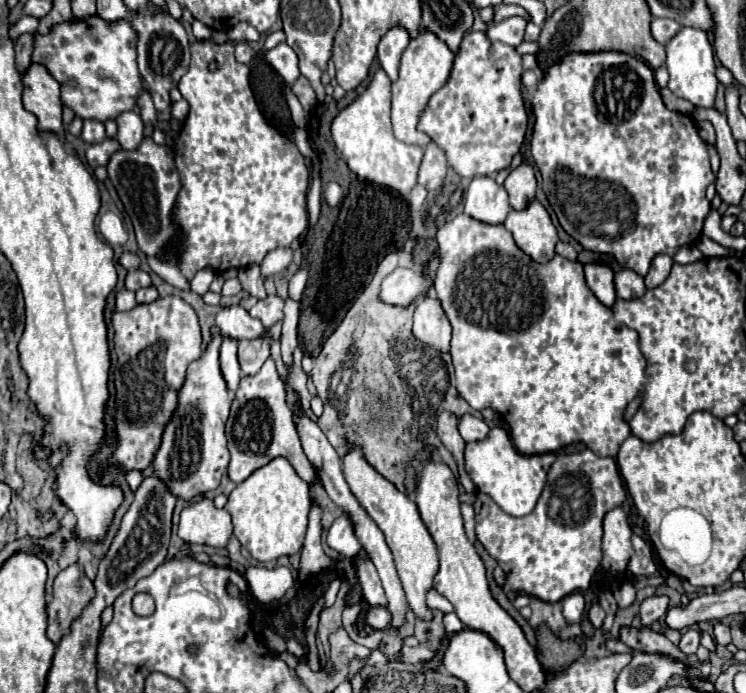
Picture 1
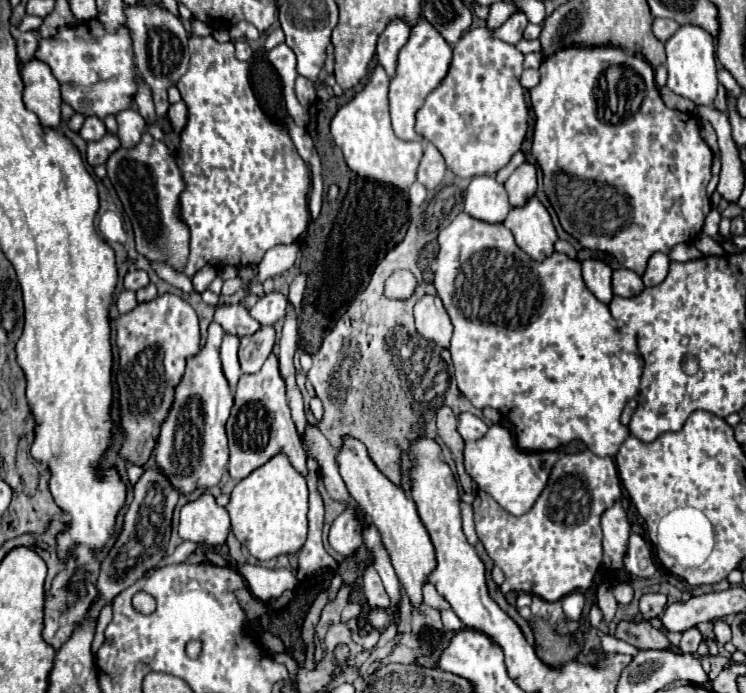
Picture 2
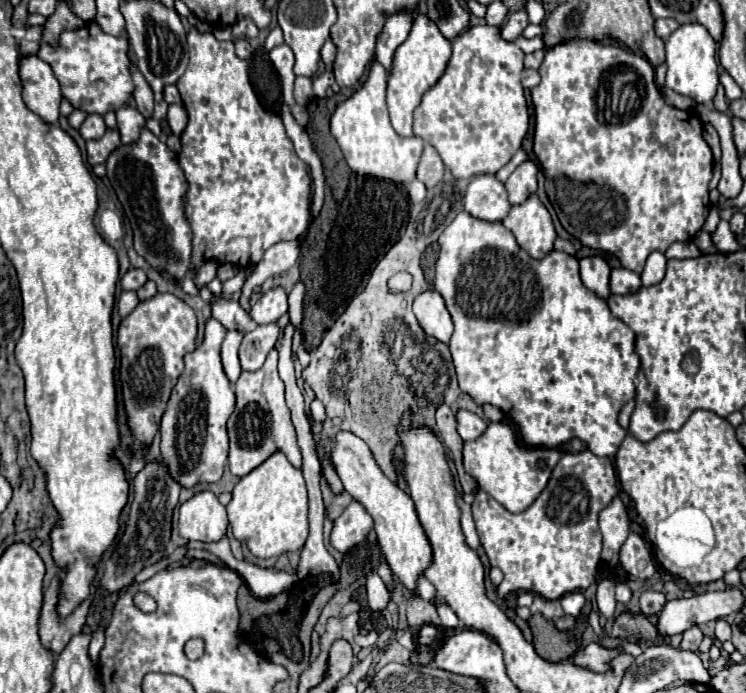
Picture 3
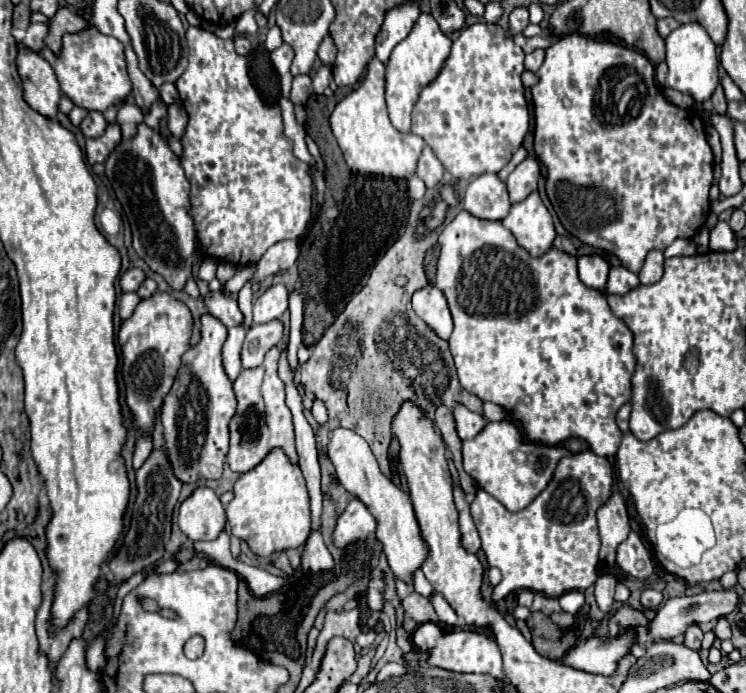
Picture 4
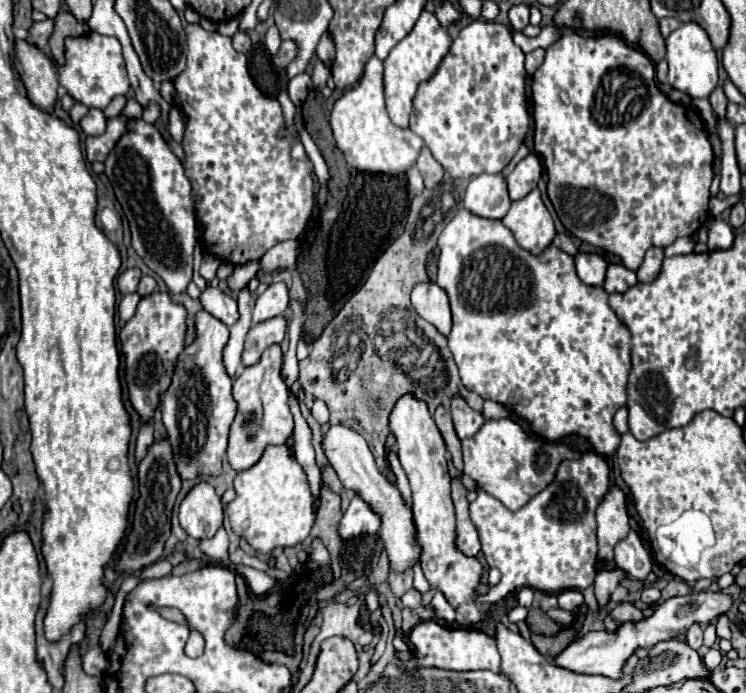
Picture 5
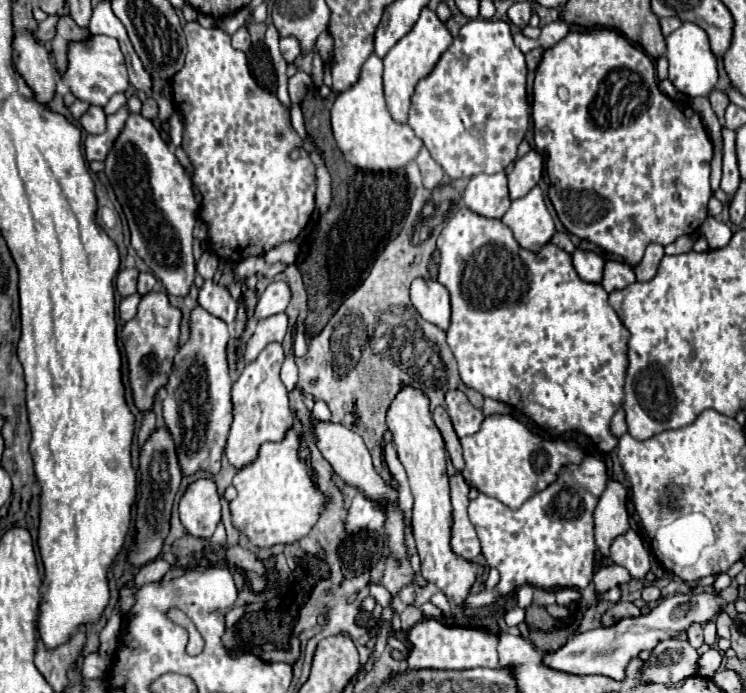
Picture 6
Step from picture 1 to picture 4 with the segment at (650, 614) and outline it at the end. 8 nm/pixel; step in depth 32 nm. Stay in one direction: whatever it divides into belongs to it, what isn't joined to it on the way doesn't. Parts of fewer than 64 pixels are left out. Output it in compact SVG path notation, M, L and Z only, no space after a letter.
M648 588L648 590L644 590L644 592L642 592L642 598L640 598L640 602L642 602L646 608L650 608L650 610L656 610L656 608L660 606L660 602L662 602L662 592Z

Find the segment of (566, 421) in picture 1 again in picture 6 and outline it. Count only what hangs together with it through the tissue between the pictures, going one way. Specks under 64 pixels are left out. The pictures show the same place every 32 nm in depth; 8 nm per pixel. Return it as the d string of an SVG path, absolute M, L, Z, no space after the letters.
M460 208L444 226L444 230L438 236L438 250L440 250L440 270L438 270L438 282L442 282L448 292L450 292L450 302L452 302L452 320L450 320L450 328L448 328L448 346L458 362L458 370L460 370L460 378L464 384L468 384L470 388L476 388L478 392L482 392L482 396L490 396L494 400L502 400L518 410L522 410L526 416L530 416L536 424L540 424L542 428L554 432L554 434L562 434L562 432L582 432L586 436L590 436L598 448L602 452L610 452L618 440L610 434L610 418L614 416L614 412L620 408L622 398L624 398L624 368L626 368L626 342L628 342L628 330L624 328L624 324L620 322L620 318L616 316L614 308L608 304L608 294L600 284L592 284L582 280L574 266L572 266L572 256L568 252L564 252L562 248L558 248L556 244L548 242L546 246L542 246L538 252L526 250L522 248L514 236L512 230L498 218L486 218L480 216L476 212L472 212L470 208Z

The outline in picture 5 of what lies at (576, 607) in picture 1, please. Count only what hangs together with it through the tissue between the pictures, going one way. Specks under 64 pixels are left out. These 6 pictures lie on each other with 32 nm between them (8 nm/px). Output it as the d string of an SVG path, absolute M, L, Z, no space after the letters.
M562 590L562 592L556 594L556 598L558 598L558 606L560 608L566 608L566 610L574 610L584 600L580 590Z

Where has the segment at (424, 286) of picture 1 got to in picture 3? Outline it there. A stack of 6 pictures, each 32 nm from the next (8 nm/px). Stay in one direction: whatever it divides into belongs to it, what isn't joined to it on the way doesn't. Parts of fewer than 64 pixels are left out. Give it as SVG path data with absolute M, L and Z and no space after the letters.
M396 274L392 280L390 280L390 288L396 292L396 290L400 290L400 292L406 292L408 288L410 288L410 284L412 284L412 278L408 276L408 274Z

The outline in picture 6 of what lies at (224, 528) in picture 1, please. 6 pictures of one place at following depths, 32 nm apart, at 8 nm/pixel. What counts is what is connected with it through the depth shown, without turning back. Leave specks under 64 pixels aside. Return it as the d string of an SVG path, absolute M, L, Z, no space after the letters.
M212 478L194 480L180 498L180 520L192 536L208 538L220 522L220 496Z

